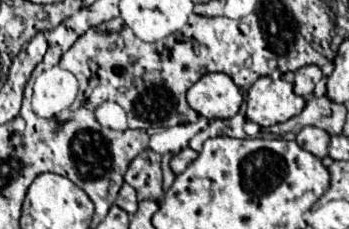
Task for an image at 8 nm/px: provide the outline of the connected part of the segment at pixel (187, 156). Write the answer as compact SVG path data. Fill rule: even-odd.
M184 147L178 155L174 155L172 157L172 161L170 161L170 167L172 167L172 171L178 175L178 173L182 173L194 159L198 157L198 153L194 151L194 149L190 149L190 147Z

